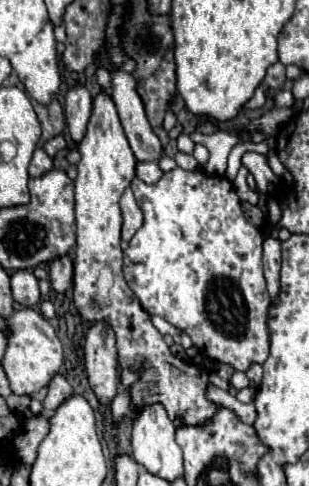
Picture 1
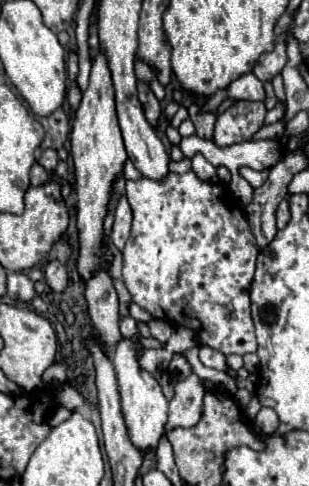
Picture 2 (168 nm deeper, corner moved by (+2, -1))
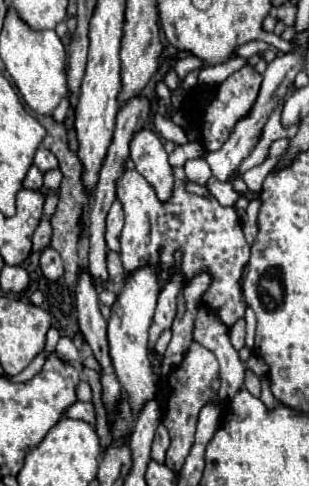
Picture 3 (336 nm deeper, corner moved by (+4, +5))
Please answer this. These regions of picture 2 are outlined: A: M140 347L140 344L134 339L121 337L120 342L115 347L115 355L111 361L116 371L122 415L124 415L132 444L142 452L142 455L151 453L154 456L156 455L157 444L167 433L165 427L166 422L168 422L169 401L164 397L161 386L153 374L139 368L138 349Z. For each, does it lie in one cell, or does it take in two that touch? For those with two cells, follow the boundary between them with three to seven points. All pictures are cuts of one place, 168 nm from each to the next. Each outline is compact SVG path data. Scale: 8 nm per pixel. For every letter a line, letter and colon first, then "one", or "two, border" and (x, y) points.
A: one

